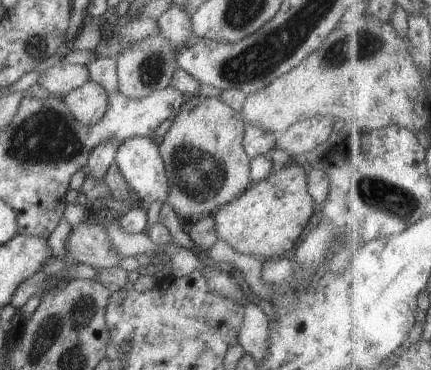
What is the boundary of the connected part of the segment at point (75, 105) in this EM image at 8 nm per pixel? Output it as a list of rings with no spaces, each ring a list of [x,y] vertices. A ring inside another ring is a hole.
[[[91,78],[82,86],[71,90],[62,99],[68,110],[78,122],[92,126],[102,120],[108,110],[108,96],[106,90]]]

